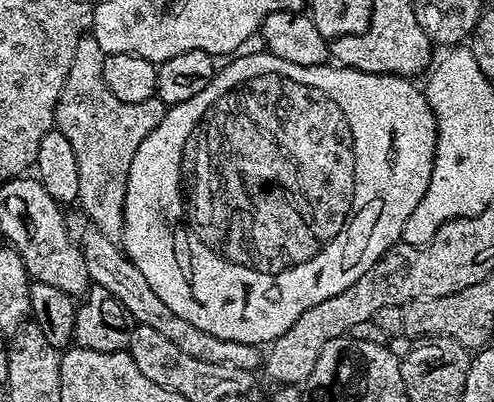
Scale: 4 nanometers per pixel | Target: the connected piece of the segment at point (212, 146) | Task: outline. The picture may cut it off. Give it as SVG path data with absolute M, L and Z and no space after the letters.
M259 50L255 56L242 55L235 55L233 59L226 62L231 62L231 64L226 64L223 68L221 65L215 71L212 82L208 82L208 86L204 86L204 90L200 90L200 94L196 94L196 98L188 98L188 102L169 105L160 126L156 130L152 130L152 134L148 134L148 138L144 138L144 142L140 142L140 150L136 150L136 158L132 158L132 166L128 170L128 186L124 194L124 226L120 244L126 257L134 263L136 270L140 270L140 274L144 274L144 278L148 278L148 286L152 286L152 290L156 290L160 302L164 302L164 306L168 306L168 310L172 310L172 314L180 314L180 318L184 318L184 322L192 322L192 326L196 326L196 330L204 330L204 334L212 334L216 338L224 338L228 342L248 342L266 346L280 334L284 334L284 330L288 330L288 326L292 326L292 322L296 322L296 318L300 318L300 314L304 314L304 310L312 310L312 306L317 306L327 298L336 298L336 294L348 290L348 286L352 286L352 282L356 282L356 278L360 278L360 274L367 272L386 251L401 241L404 222L408 222L412 210L416 210L416 206L420 206L420 198L424 198L424 190L428 190L428 182L432 178L438 127L434 112L426 100L425 91L419 85L417 88L414 85L417 83L405 76L368 74L355 68L340 68L330 62L320 66L296 66L296 62L284 62L284 58L276 58L265 50Z

